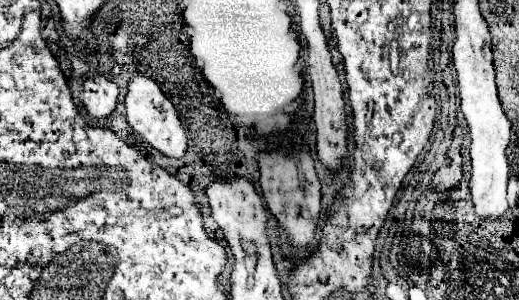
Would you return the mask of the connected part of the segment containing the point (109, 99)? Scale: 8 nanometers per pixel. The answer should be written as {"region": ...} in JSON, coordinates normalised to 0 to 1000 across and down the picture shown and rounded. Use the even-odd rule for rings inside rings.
{"region":[[[200,253],[170,260],[158,280],[158,353],[177,400],[208,393],[208,373],[220,373],[227,340],[227,287]]]}

